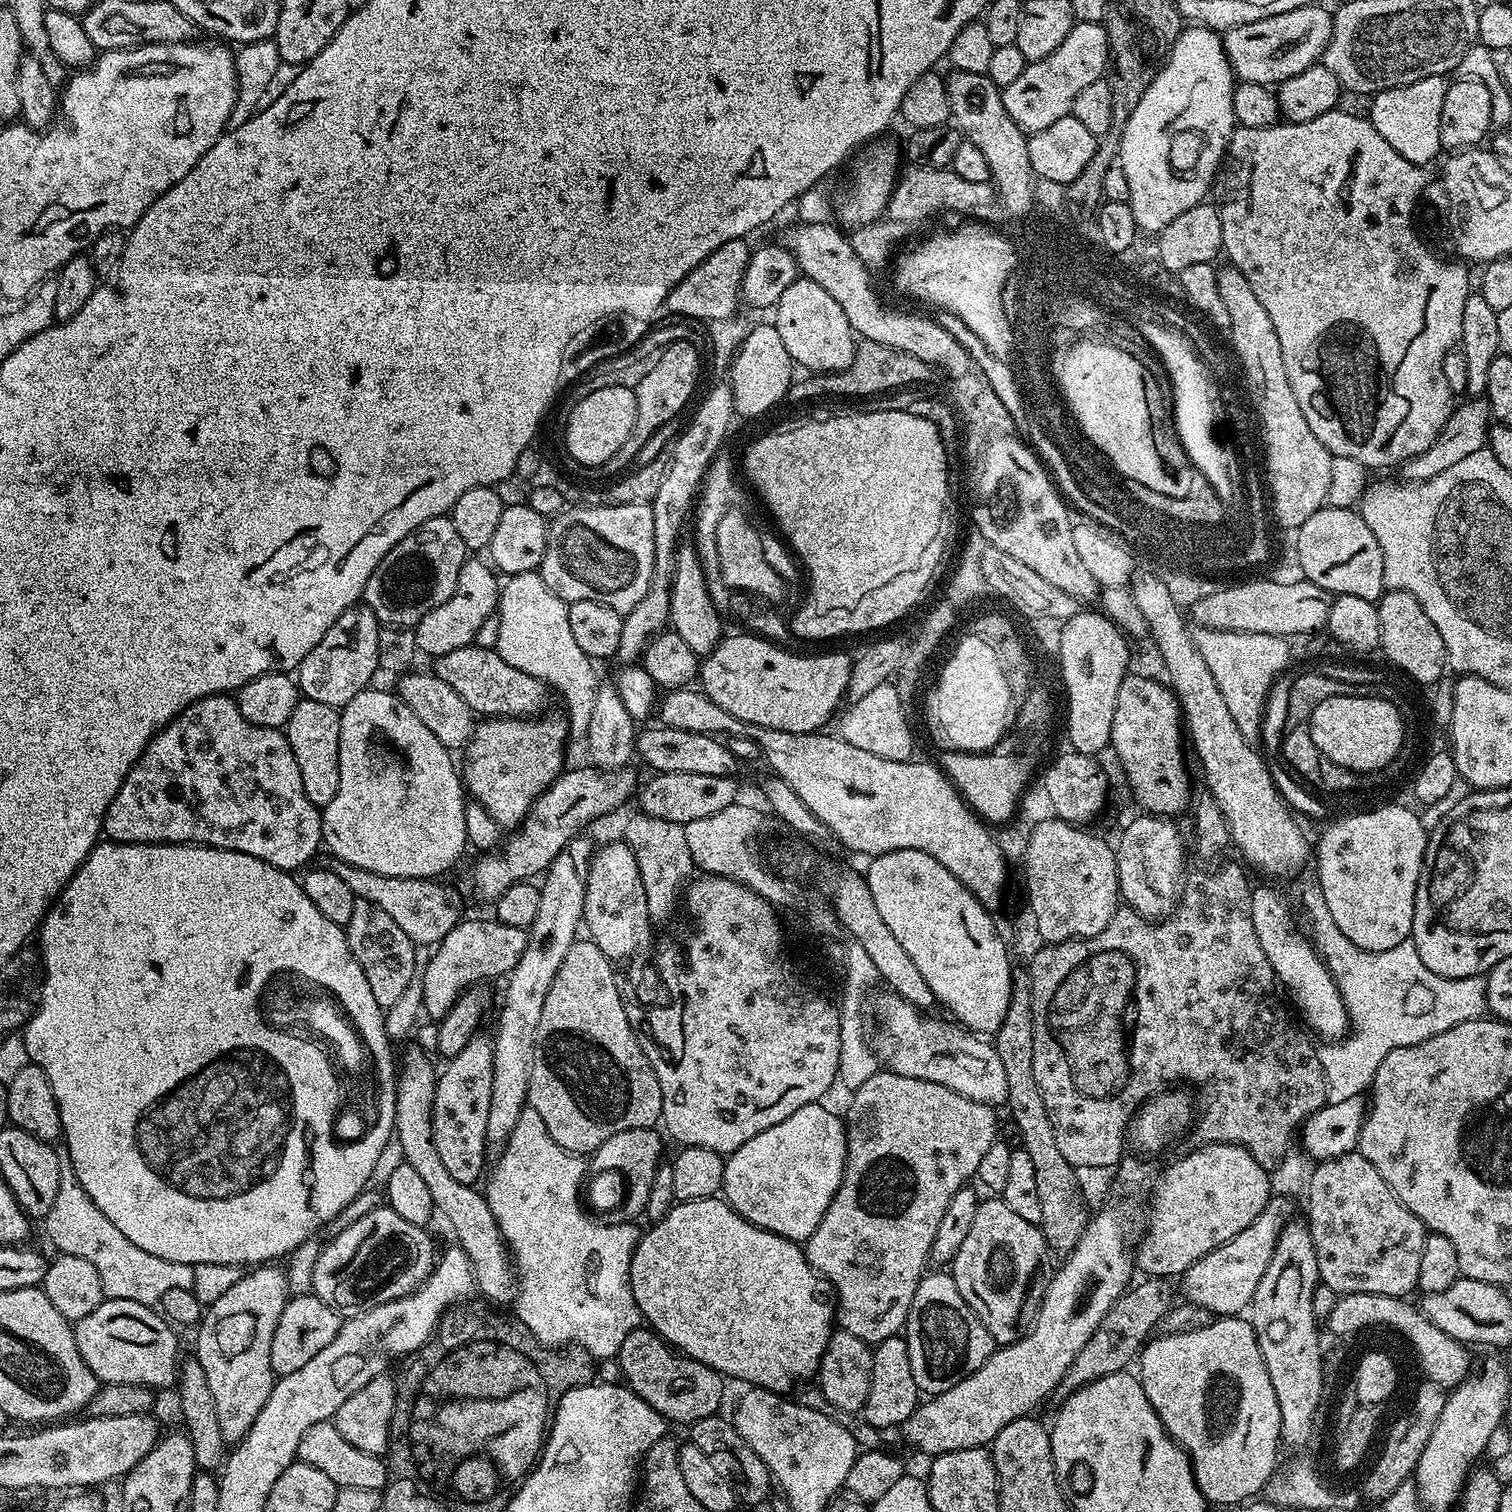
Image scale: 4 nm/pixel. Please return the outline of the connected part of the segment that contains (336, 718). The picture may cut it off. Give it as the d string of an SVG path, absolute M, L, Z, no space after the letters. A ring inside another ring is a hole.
M301 698L286 725L290 750L294 750L294 759L302 774L302 790L306 790L306 798L310 798L313 806L321 810L334 802L334 794L338 794L340 789L340 716L341 713L326 706L326 702Z

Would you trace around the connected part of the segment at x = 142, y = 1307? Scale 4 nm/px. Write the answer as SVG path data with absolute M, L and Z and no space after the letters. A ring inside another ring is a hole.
M105 1298L90 1314L75 1321L72 1333L78 1346L78 1354L82 1354L82 1362L90 1366L101 1385L129 1384L159 1390L177 1383L182 1363L180 1356L180 1340L176 1337L177 1329L169 1324L155 1307L142 1302L130 1302L126 1298L109 1300Z

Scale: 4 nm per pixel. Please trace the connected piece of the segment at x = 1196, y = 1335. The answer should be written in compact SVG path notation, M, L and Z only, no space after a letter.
M1239 1315L1225 1316L1223 1318L1213 1319L1204 1329L1193 1330L1186 1334L1160 1334L1155 1338L1149 1339L1144 1345L1139 1357L1140 1372L1138 1379L1142 1390L1146 1390L1146 1398L1150 1398L1150 1406L1158 1414L1162 1426L1168 1432L1168 1435L1183 1448L1188 1456L1188 1461L1192 1464L1192 1473L1196 1479L1196 1485L1209 1505L1225 1504L1243 1504L1251 1501L1259 1492L1263 1493L1268 1487L1269 1480L1272 1479L1277 1471L1276 1451L1281 1451L1282 1441L1280 1438L1280 1411L1278 1410L1278 1398L1274 1398L1274 1386L1270 1383L1270 1374L1266 1374L1266 1362L1262 1362L1262 1350L1258 1350L1258 1338L1254 1334L1251 1323Z

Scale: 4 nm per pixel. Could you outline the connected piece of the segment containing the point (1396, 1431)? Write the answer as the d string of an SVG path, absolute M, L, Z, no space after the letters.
M1429 1380L1417 1388L1408 1410L1396 1419L1389 1428L1380 1454L1367 1474L1363 1486L1360 1486L1363 1497L1368 1501L1377 1500L1383 1502L1388 1500L1390 1494L1398 1490L1398 1486L1407 1483L1415 1473L1418 1458L1425 1449L1426 1442L1433 1434L1434 1426L1437 1425L1438 1417L1442 1414L1442 1408L1447 1400L1447 1393L1440 1385Z

